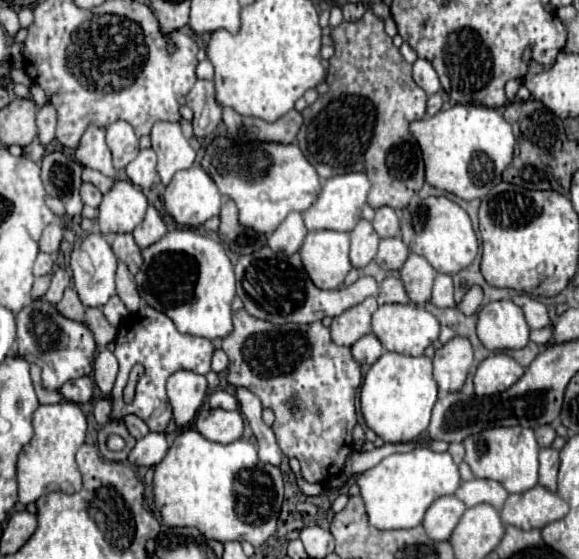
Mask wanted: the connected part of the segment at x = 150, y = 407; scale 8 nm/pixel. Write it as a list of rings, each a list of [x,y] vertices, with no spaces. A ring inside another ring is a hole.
[[[143,303],[137,313],[131,313],[119,325],[119,333],[117,333],[115,357],[119,361],[119,375],[117,375],[117,383],[115,383],[113,393],[111,393],[111,405],[113,405],[115,421],[107,423],[99,431],[99,439],[97,439],[99,441],[99,451],[103,453],[103,457],[109,459],[109,461],[127,461],[127,455],[135,445],[135,439],[127,433],[127,429],[123,425],[123,417],[127,413],[135,413],[137,417],[141,417],[151,431],[165,431],[165,427],[169,425],[169,421],[173,417],[173,411],[171,411],[171,405],[169,405],[169,399],[167,399],[167,391],[165,391],[167,377],[171,373],[179,371],[179,369],[189,369],[189,371],[195,371],[195,373],[207,373],[211,369],[213,351],[215,351],[215,347],[209,339],[179,333],[175,323],[165,313],[159,313],[157,309],[151,309],[151,305],[147,305],[147,303]],[[135,363],[145,365],[145,375],[137,383],[137,393],[135,393],[133,403],[125,403],[123,401],[123,387],[125,387],[129,371]],[[109,435],[121,435],[125,439],[125,449],[109,451],[107,449],[107,437]]]

